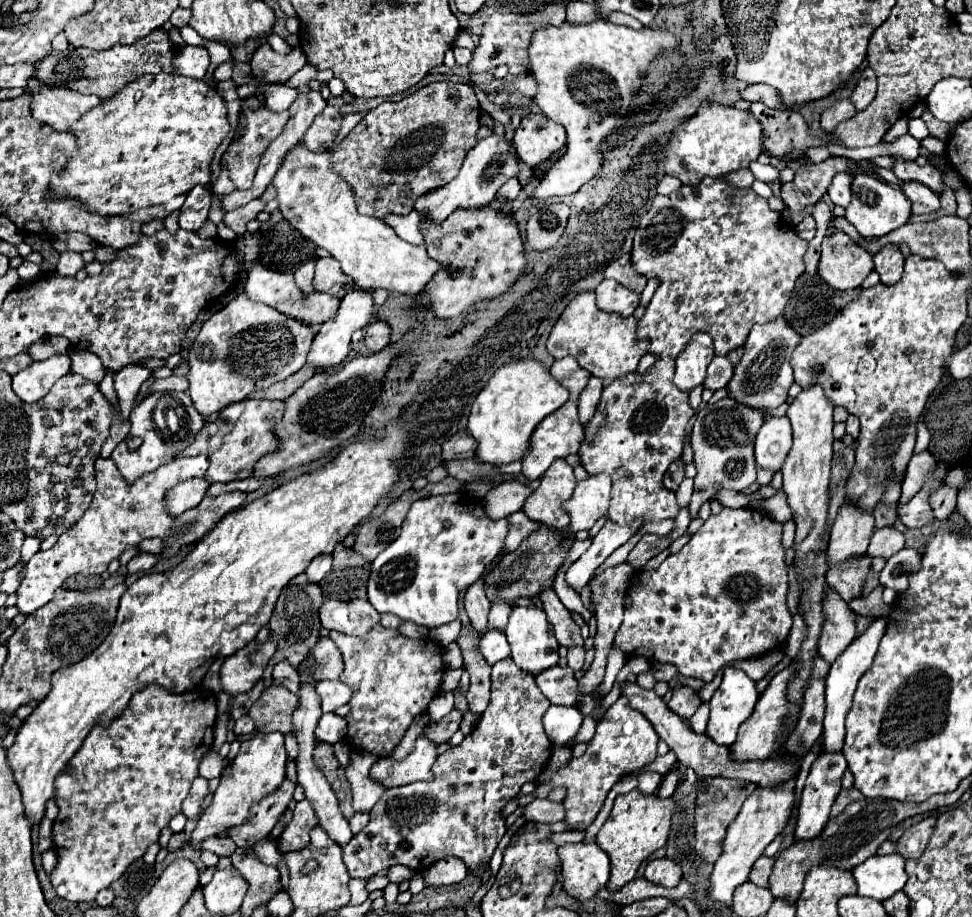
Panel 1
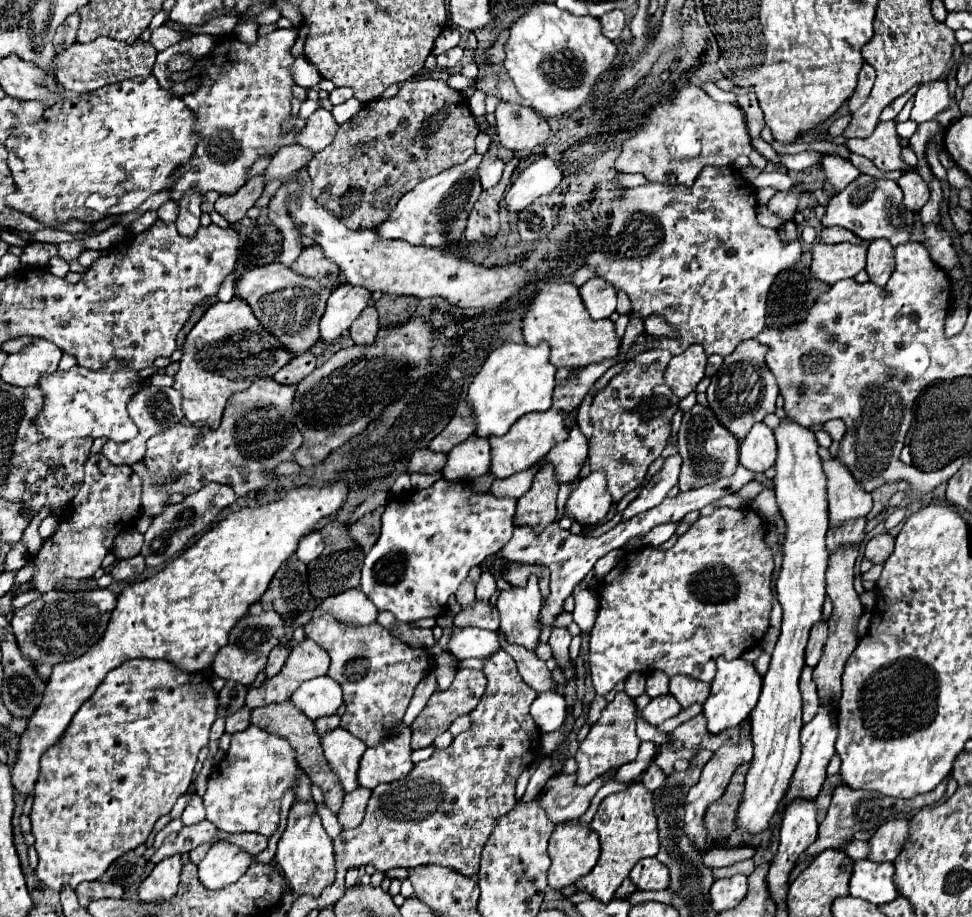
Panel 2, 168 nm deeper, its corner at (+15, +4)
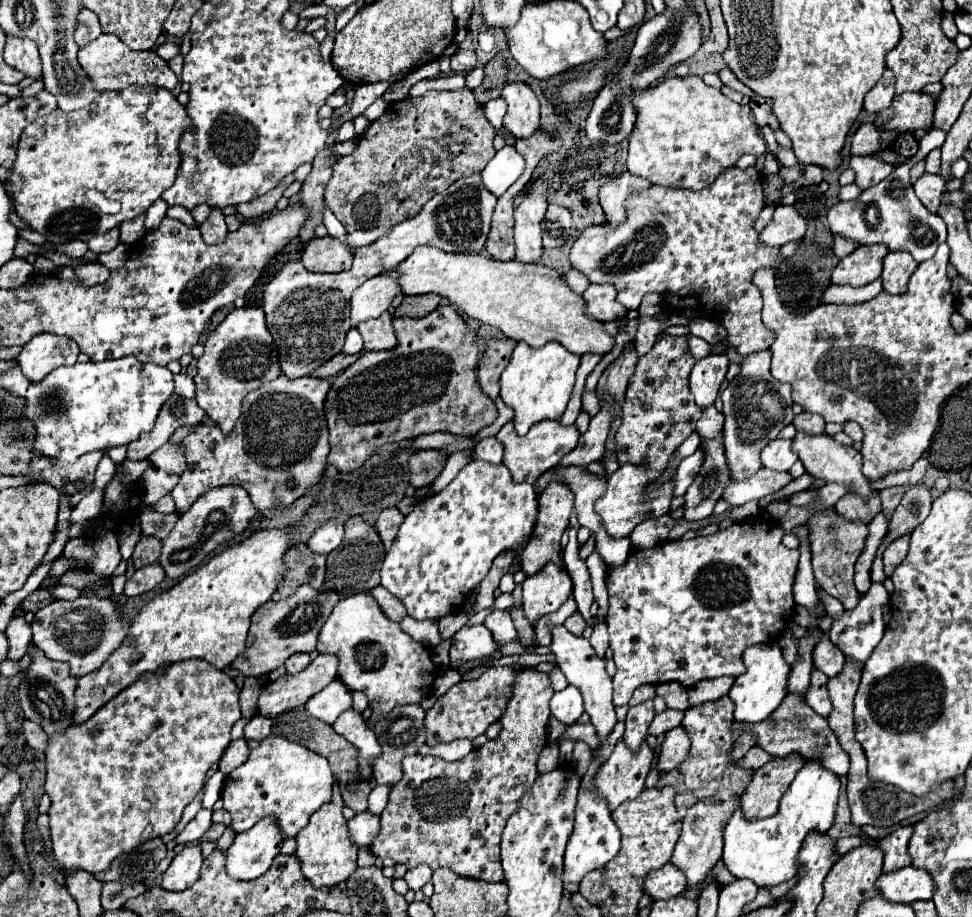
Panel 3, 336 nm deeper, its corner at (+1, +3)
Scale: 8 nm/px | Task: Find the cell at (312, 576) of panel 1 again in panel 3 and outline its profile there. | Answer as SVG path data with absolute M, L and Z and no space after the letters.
M328 521L326 525L322 525L322 527L318 527L318 529L314 531L314 535L308 539L308 547L310 547L314 553L328 555L330 551L334 551L334 549L340 545L342 535L344 535L342 523L338 523L338 521Z

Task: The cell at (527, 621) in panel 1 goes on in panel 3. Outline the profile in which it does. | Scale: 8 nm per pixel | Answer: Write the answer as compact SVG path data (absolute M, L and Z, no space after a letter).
M546 565L534 577L522 583L522 609L530 625L548 613L554 613L572 593L572 579L556 565Z

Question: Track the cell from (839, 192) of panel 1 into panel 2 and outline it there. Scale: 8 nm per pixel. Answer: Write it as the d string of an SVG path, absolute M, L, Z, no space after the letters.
M824 156L822 166L826 172L826 182L830 182L836 188L836 192L844 190L852 180L856 180L862 174L850 160L840 156Z

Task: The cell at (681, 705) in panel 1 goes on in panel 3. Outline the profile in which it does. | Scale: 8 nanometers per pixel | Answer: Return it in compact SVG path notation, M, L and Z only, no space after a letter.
M666 709L666 711L662 711L662 713L658 713L658 715L654 717L648 733L650 733L650 735L666 733L666 731L678 727L678 725L682 723L682 719L684 719L684 713L682 713L682 711L678 711L678 709Z

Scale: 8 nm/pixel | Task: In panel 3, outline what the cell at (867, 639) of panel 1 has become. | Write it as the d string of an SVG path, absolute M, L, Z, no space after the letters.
M820 757L806 759L788 793L780 801L776 815L760 821L746 821L740 809L734 811L724 829L722 861L738 879L750 879L756 885L780 885L796 875L796 855L810 831L828 831L834 821L834 811L840 793L840 779L828 771Z

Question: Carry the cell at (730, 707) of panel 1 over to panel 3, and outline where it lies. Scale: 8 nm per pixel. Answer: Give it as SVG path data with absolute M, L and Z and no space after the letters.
M774 643L774 649L770 645L754 645L754 647L748 647L742 655L744 659L744 667L746 671L742 675L736 677L728 697L732 699L734 703L734 721L742 721L742 723L758 723L758 721L764 721L784 699L786 695L786 677L790 673L790 665L782 659L782 649Z

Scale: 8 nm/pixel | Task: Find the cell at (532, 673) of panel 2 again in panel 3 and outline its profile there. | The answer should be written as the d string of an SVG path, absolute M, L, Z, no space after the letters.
M512 607L510 609L510 615L512 615L514 627L518 631L518 641L532 653L536 649L536 643L534 643L534 627L526 621L526 617L522 613L522 607Z

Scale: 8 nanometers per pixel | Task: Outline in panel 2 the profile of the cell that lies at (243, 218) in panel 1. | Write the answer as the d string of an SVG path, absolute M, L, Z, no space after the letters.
M264 174L250 178L248 184L244 188L240 188L234 196L220 196L216 200L216 210L230 224L236 224L256 204L256 200L262 196L262 190L264 190Z

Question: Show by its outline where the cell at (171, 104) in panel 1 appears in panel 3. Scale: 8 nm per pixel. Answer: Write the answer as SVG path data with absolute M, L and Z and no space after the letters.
M130 85L122 91L102 91L88 107L70 113L56 109L30 123L20 135L18 157L8 175L14 193L14 209L34 231L46 235L48 243L88 241L94 235L102 235L142 215L176 181L182 161L178 145L188 129L190 117L186 107L180 105L168 89L156 85Z

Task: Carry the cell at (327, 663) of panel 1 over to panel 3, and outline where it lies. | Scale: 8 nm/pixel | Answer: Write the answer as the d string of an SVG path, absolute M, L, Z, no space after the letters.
M318 653L312 663L298 675L284 675L278 681L268 681L262 687L258 713L274 717L284 711L302 707L310 695L322 691L338 675L338 657Z

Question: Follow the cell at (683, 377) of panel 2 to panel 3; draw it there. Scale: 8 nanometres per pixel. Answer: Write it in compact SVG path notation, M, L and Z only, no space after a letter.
M708 355L700 361L696 361L696 365L692 367L692 373L690 373L690 391L696 399L696 403L700 405L700 409L714 403L726 371L728 371L726 355Z

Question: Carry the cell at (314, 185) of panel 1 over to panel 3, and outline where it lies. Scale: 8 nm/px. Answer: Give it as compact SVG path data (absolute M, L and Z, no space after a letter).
M422 245L394 267L394 271L398 273L398 285L404 295L436 293L446 297L468 317L500 327L506 337L526 341L532 347L558 341L576 355L606 355L614 347L614 337L604 329L604 323L586 317L582 295L574 293L552 267L540 263L494 261L480 253L444 253L442 249Z

